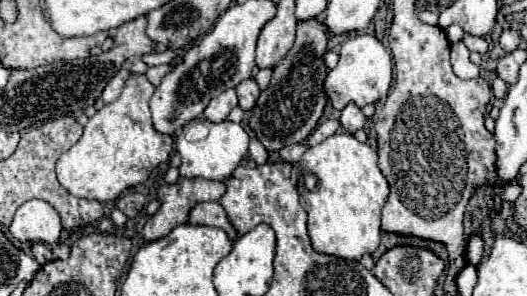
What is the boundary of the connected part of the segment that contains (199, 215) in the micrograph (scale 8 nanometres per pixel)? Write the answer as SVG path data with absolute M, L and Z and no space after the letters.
M199 202L191 212L189 212L189 222L191 224L207 224L207 226L219 226L227 232L231 240L235 240L235 230L229 224L225 210L221 208L219 202Z

